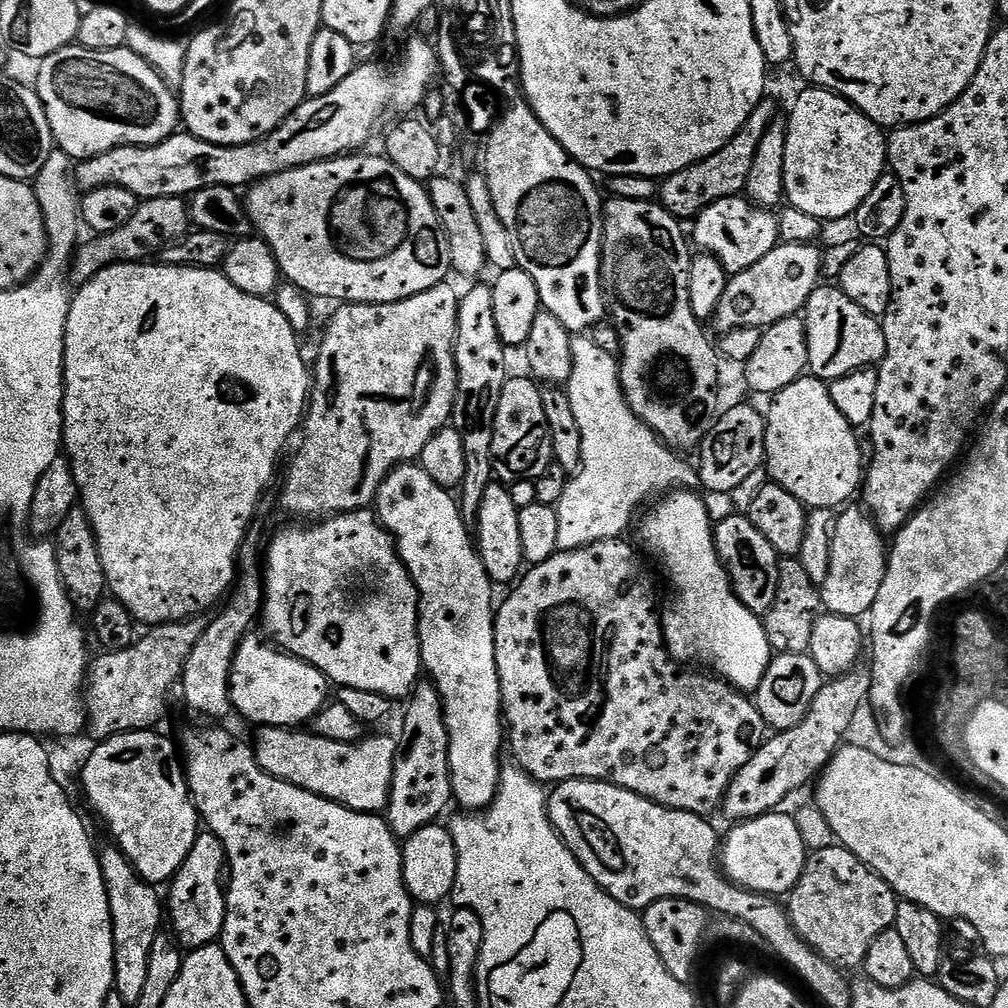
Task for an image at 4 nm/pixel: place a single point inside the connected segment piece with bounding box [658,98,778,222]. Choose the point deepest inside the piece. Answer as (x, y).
(687, 192)

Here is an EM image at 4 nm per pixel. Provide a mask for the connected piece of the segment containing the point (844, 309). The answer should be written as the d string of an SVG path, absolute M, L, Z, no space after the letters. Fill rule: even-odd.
M818 286L810 294L802 319L806 326L808 367L811 375L831 382L859 368L879 365L886 354L884 325L877 317L866 314L858 302L850 302L838 286Z

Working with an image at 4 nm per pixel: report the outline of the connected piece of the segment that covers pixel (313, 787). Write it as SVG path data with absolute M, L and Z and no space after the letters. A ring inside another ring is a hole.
M265 728L254 739L256 761L262 766L264 772L269 772L274 778L290 782L310 794L318 794L335 804L346 806L355 812L371 812L380 814L387 809L388 795L392 789L392 775L396 761L397 741L388 736L365 735L359 740L350 742L334 742L317 736L308 730L295 728Z

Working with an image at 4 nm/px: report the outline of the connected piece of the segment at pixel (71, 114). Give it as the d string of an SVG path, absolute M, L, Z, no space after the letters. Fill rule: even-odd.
M69 46L39 61L40 73L34 87L46 110L55 147L73 161L89 160L92 156L106 154L118 146L157 144L173 135L181 127L180 102L177 93L157 74L152 65L131 48L118 50L86 50Z

